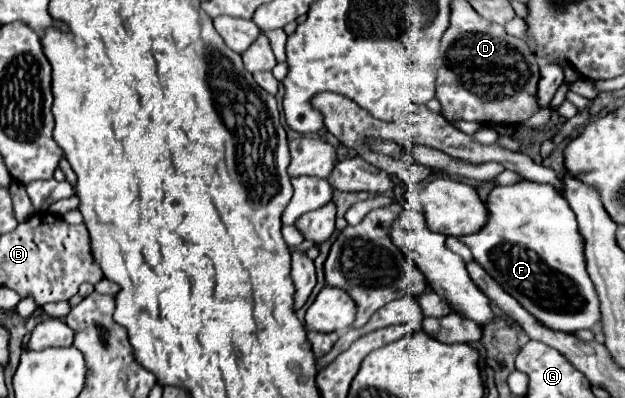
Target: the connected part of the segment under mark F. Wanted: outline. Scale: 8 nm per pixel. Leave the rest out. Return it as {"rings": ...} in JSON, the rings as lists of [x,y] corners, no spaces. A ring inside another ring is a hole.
{"rings":[[[522,180],[518,184],[512,184],[512,186],[496,186],[488,200],[488,224],[476,232],[476,234],[470,234],[470,236],[460,236],[460,242],[464,242],[472,254],[474,254],[474,260],[510,294],[514,296],[536,320],[540,320],[544,326],[552,328],[552,330],[564,330],[564,332],[576,332],[576,330],[584,330],[584,328],[594,328],[600,324],[600,300],[598,300],[598,294],[596,294],[596,288],[588,276],[588,270],[586,270],[586,258],[584,258],[584,240],[582,240],[582,234],[578,232],[578,224],[576,224],[576,218],[574,218],[574,212],[572,208],[568,206],[566,198],[552,186],[552,184],[538,184],[538,182],[530,182],[530,180]]]}

